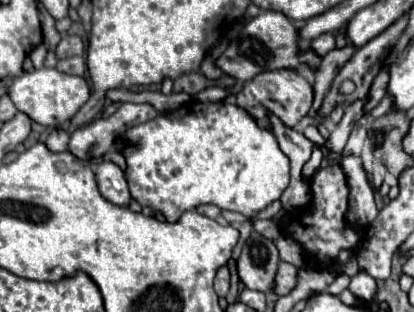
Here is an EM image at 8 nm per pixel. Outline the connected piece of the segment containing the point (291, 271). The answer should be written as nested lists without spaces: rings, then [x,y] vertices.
[[[280,262],[278,274],[276,274],[276,294],[286,296],[290,290],[296,288],[298,282],[298,268],[288,262]]]

